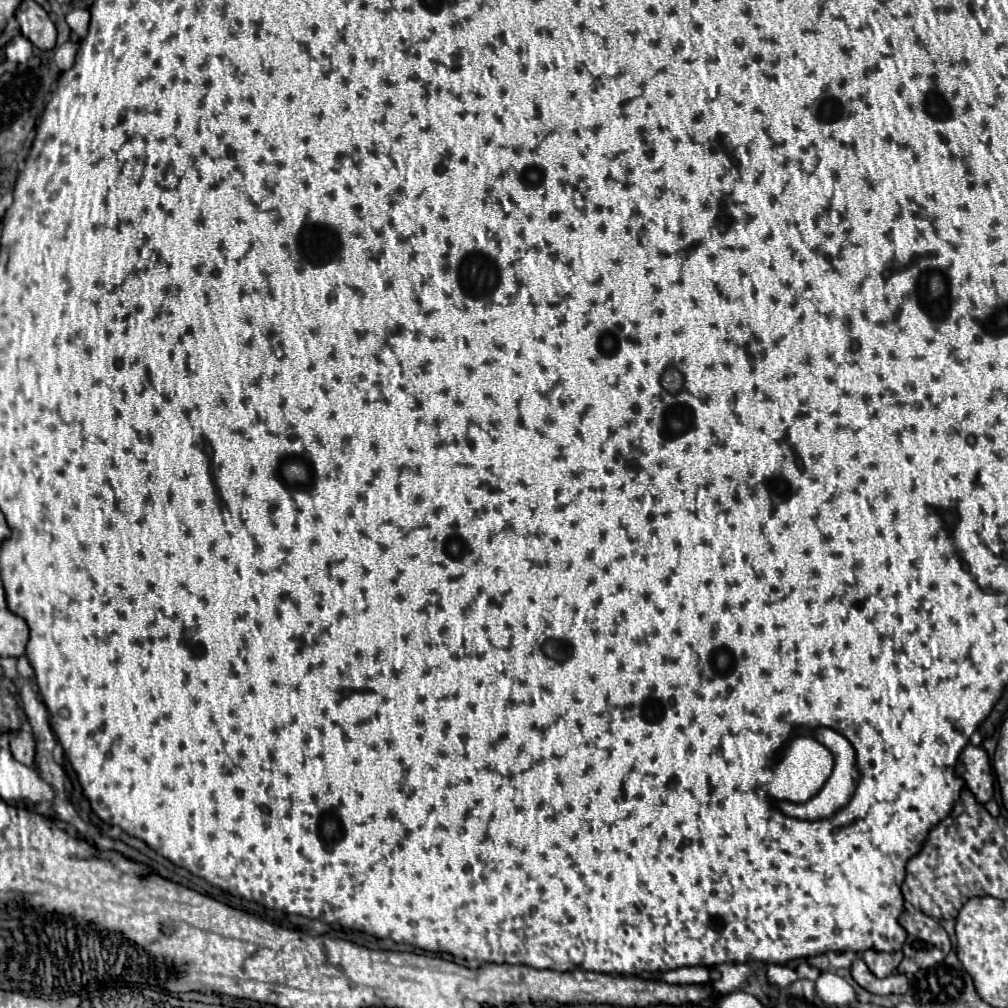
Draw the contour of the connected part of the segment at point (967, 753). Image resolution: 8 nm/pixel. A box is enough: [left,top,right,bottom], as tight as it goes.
[956,744,995,804]

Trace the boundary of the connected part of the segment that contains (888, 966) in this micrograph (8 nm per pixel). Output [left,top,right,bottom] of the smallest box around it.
[862,950,902,978]

